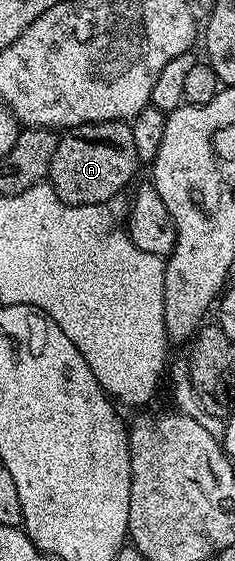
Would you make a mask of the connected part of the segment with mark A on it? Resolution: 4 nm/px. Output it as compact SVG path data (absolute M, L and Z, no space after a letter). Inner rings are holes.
M111 119L110 121L102 121L101 123L83 123L77 127L69 127L63 132L56 140L56 148L54 149L54 157L50 161L48 166L48 177L47 182L51 183L52 188L56 196L63 201L63 203L69 203L77 207L78 205L104 205L107 204L107 199L112 199L128 182L131 184L133 182L132 174L135 173L136 167L140 163L140 158L138 157L138 149L134 149L134 133L132 132L131 122L122 119Z

